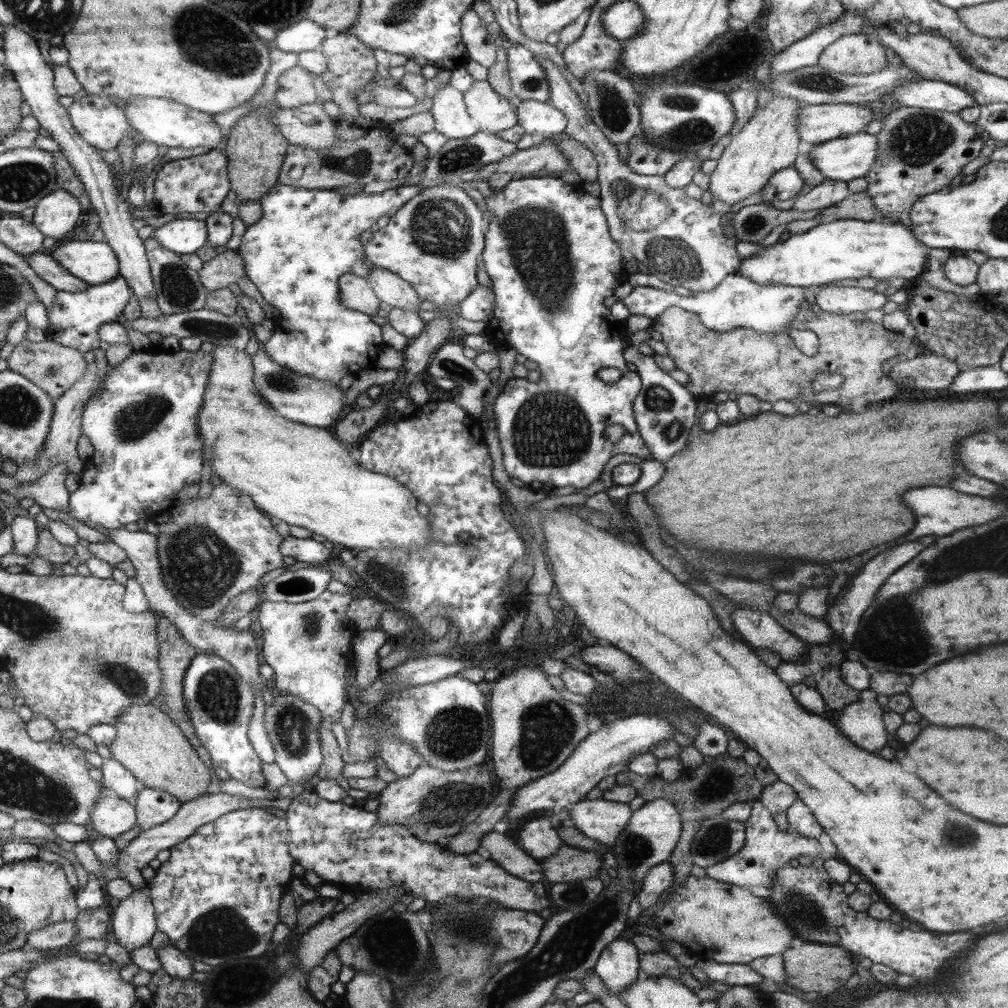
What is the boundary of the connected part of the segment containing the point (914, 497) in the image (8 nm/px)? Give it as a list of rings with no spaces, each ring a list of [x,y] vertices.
[[[946,486],[912,488],[912,490],[902,494],[902,502],[916,516],[916,526],[912,528],[912,532],[906,534],[904,542],[906,540],[918,540],[920,536],[928,536],[928,534],[946,536],[946,534],[952,534],[954,530],[960,530],[960,528],[966,528],[966,526],[978,526],[978,524],[984,524],[984,522],[990,522],[990,520],[998,518],[1006,510],[1006,504],[1002,504],[1002,502],[962,494],[962,492],[956,492],[956,490],[946,488]]]

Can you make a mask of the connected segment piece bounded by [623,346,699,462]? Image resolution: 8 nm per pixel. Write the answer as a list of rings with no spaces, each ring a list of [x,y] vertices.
[[[629,346],[624,349],[623,357],[636,365],[635,371],[642,380],[642,390],[634,404],[635,421],[639,425],[640,436],[652,453],[652,459],[664,462],[686,446],[690,429],[696,424],[696,402],[699,398],[665,370],[660,369],[655,355],[642,355],[638,346]]]

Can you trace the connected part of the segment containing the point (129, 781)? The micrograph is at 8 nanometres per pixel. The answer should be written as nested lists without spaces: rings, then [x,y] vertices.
[[[113,757],[104,760],[100,770],[103,772],[101,783],[104,785],[104,788],[109,788],[110,793],[116,794],[126,801],[136,800],[138,793],[143,790],[143,784],[120,761]]]

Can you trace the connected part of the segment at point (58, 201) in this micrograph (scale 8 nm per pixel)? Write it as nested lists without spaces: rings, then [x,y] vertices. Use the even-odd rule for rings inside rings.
[[[56,190],[44,196],[34,210],[32,223],[44,234],[58,240],[68,237],[80,220],[78,198],[64,190]]]

